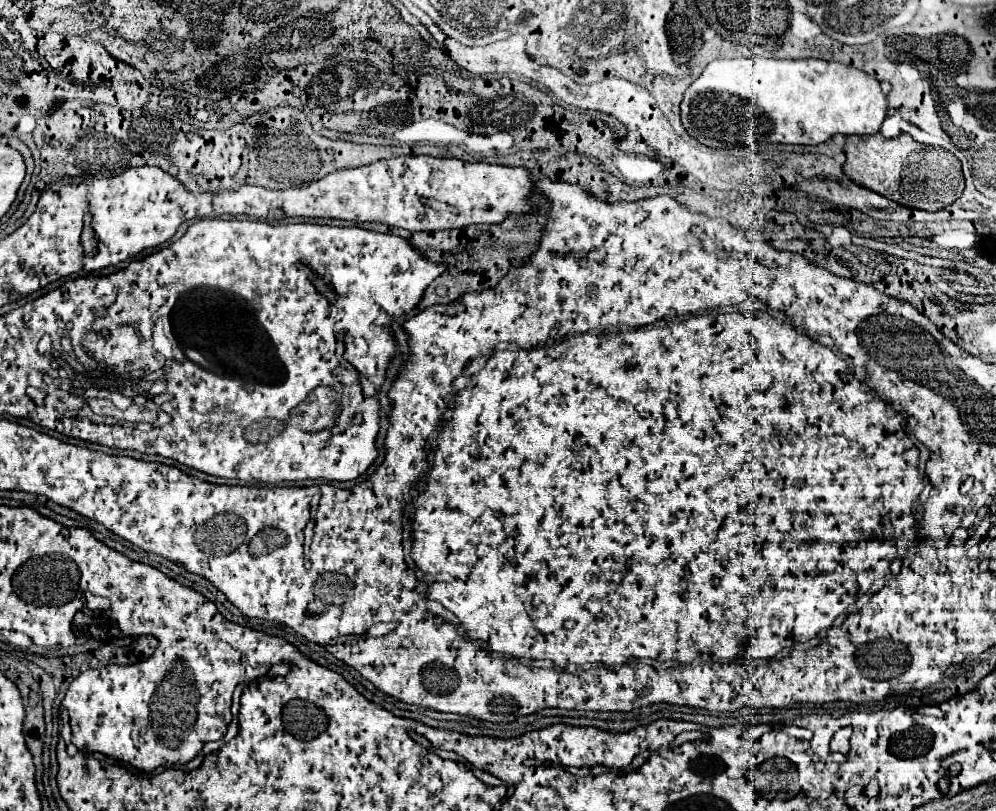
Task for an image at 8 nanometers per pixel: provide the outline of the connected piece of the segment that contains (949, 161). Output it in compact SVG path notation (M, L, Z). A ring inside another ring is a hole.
M876 133L870 137L850 135L844 143L846 163L844 173L858 185L868 187L900 205L914 209L942 209L956 201L964 189L964 175L960 169L960 161L942 147L922 145L914 141L908 133L900 133L898 137L886 139Z

